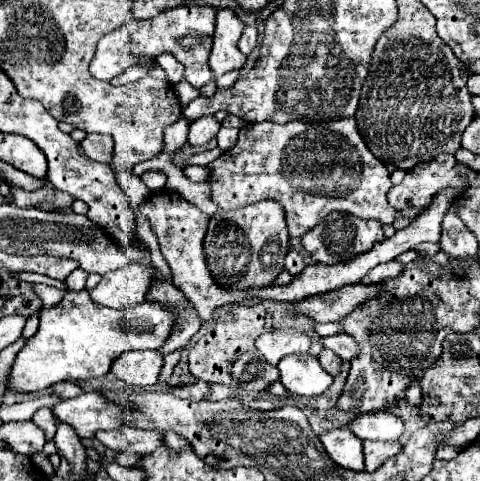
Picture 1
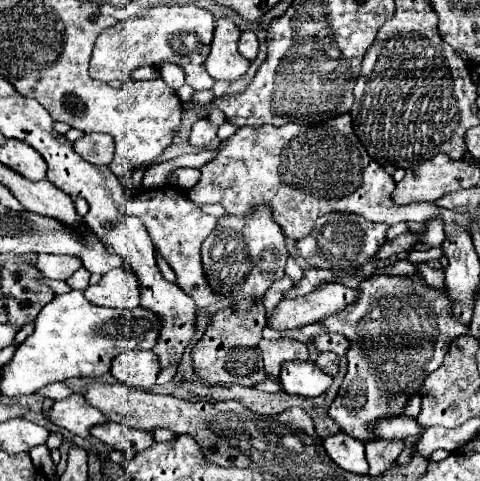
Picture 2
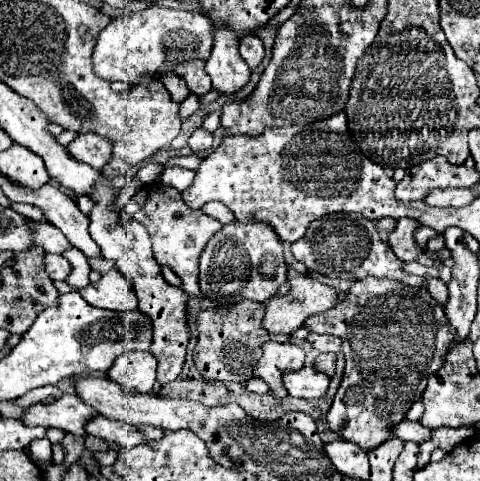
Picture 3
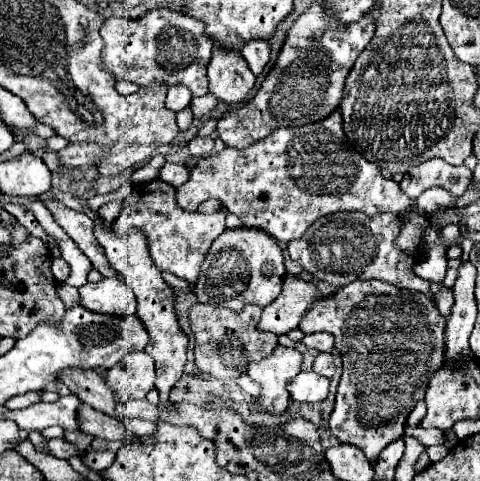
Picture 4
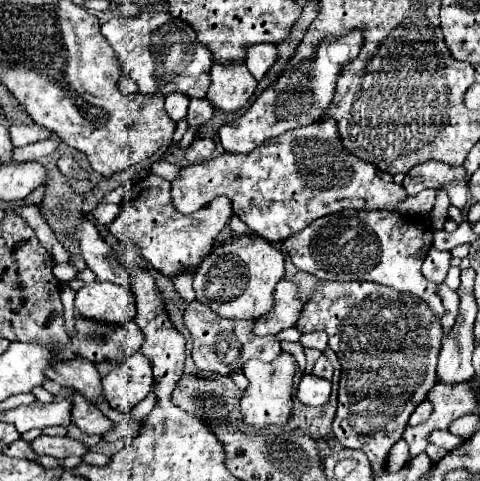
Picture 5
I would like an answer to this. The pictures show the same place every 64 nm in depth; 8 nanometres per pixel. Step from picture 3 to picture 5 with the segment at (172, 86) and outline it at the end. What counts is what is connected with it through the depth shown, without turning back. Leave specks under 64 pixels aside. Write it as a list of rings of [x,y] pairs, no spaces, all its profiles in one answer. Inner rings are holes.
[[[168,96],[166,98],[166,112],[172,118],[172,122],[180,122],[186,118],[188,112],[188,100],[184,100],[184,96]]]

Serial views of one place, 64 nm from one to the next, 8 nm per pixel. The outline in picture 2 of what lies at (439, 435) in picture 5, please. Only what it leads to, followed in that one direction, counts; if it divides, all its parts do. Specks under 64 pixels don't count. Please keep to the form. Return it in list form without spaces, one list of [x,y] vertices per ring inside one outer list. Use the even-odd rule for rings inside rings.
[[[396,416],[392,420],[380,420],[380,424],[376,424],[376,436],[380,438],[386,438],[386,440],[412,440],[412,442],[418,442],[418,438],[422,436],[424,428],[408,418],[408,416]]]

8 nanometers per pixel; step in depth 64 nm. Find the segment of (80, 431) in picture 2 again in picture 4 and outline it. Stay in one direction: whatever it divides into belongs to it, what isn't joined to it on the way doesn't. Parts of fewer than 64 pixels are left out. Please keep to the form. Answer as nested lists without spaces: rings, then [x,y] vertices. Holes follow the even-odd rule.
[[[62,396],[52,404],[36,402],[22,410],[10,410],[4,414],[6,420],[12,420],[22,430],[44,430],[46,426],[62,426],[64,430],[78,430],[78,412],[80,400],[76,396]]]

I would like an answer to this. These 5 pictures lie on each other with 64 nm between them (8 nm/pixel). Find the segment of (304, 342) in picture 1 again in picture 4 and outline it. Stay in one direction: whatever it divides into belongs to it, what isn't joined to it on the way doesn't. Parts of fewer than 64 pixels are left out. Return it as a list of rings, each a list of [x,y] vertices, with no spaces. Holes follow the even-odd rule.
[[[278,346],[272,356],[256,364],[248,364],[248,376],[262,388],[252,408],[256,412],[266,412],[274,416],[284,414],[290,402],[290,392],[286,386],[300,372],[300,366],[302,354],[294,348],[284,346]]]

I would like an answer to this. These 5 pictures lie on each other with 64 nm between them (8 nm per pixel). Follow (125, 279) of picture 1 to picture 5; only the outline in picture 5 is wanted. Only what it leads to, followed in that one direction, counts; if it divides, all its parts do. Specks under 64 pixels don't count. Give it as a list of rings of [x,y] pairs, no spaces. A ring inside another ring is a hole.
[[[112,282],[86,284],[76,292],[74,314],[96,322],[104,320],[106,324],[128,324],[136,316],[136,304],[124,286]]]

